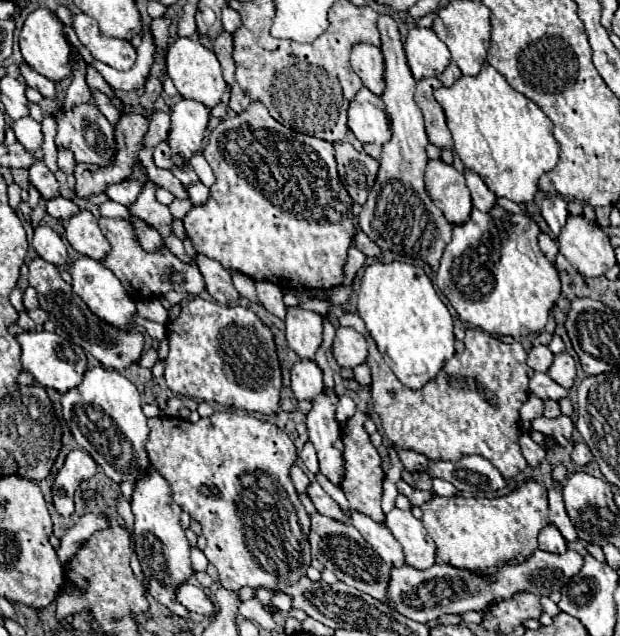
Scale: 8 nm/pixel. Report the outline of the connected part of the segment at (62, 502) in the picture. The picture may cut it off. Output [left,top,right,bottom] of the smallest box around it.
[52,449,96,517]

